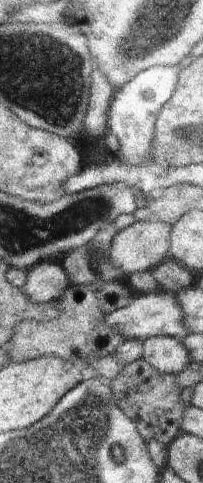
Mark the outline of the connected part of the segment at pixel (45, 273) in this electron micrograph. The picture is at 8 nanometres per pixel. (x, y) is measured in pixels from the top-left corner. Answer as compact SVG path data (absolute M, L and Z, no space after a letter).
M44 260L28 269L22 290L32 302L56 303L69 286L68 275L62 266Z

